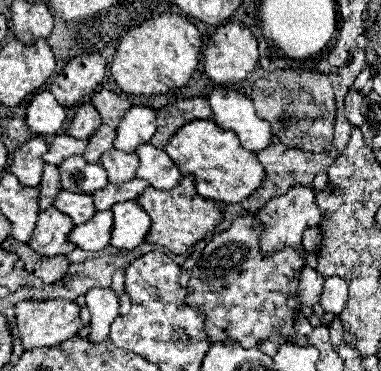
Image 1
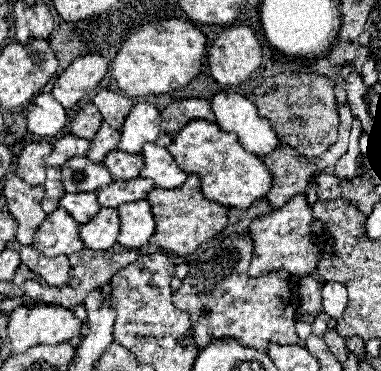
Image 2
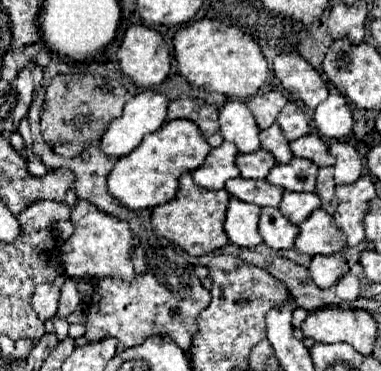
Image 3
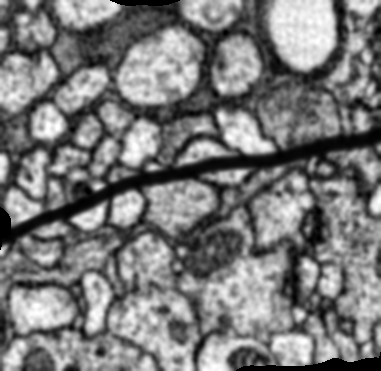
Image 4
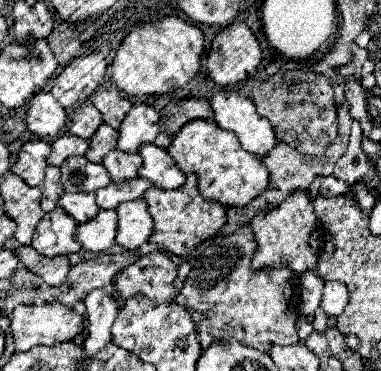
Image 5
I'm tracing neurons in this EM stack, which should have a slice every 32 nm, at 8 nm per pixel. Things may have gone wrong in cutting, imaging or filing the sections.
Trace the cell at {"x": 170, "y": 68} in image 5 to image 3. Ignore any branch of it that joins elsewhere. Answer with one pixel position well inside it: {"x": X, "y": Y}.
{"x": 216, "y": 58}

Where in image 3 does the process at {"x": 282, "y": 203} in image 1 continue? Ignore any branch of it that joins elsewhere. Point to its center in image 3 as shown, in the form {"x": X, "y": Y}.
{"x": 101, "y": 245}

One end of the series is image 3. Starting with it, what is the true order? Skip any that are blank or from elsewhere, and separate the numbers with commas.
3, 2, 5, 4, 1

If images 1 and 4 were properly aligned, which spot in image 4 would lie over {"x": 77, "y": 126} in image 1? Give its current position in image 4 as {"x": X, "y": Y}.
{"x": 80, "y": 136}

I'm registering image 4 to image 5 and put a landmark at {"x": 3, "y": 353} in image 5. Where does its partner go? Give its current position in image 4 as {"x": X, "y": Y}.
{"x": 0, "y": 338}

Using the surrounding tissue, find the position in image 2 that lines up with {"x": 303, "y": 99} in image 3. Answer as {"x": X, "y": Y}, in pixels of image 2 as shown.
{"x": 77, "y": 99}

